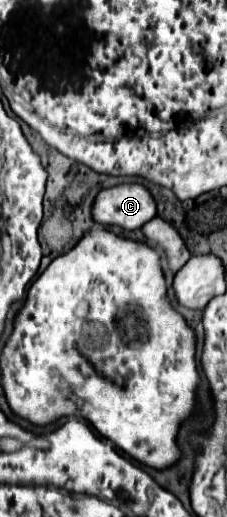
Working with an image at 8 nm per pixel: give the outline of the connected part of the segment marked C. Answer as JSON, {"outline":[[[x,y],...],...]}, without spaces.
{"outline":[[[141,184],[113,186],[97,194],[91,218],[103,226],[137,230],[155,218],[155,200]]]}

